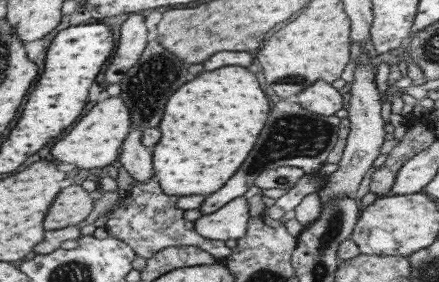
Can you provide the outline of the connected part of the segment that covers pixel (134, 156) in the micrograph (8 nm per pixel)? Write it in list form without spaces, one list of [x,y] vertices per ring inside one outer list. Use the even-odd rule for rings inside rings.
[[[134,130],[126,139],[124,151],[119,161],[137,180],[146,182],[156,176],[154,170],[154,148],[142,144],[142,130]]]

